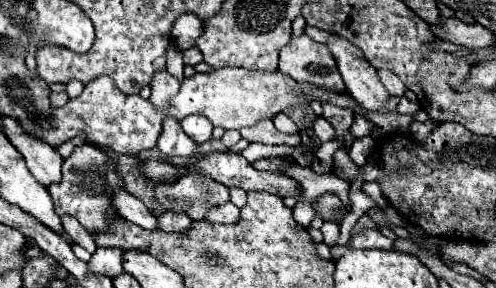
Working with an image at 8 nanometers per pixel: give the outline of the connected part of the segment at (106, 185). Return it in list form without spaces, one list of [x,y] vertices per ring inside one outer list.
[[[83,144],[73,150],[73,154],[63,162],[63,180],[55,186],[49,186],[49,194],[55,204],[55,214],[75,216],[87,230],[105,230],[107,220],[115,216],[111,206],[113,188],[123,188],[123,180],[115,174],[113,162],[93,144]]]

